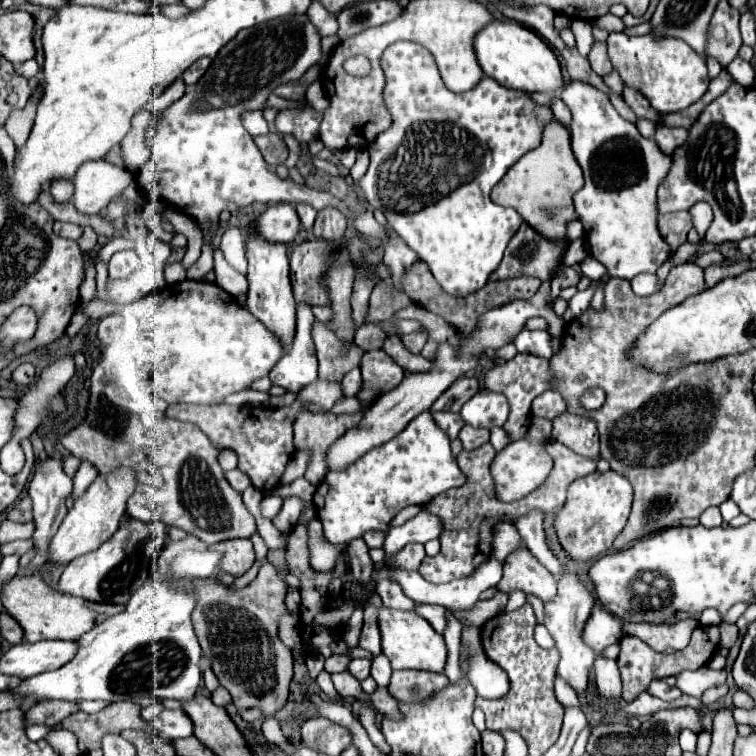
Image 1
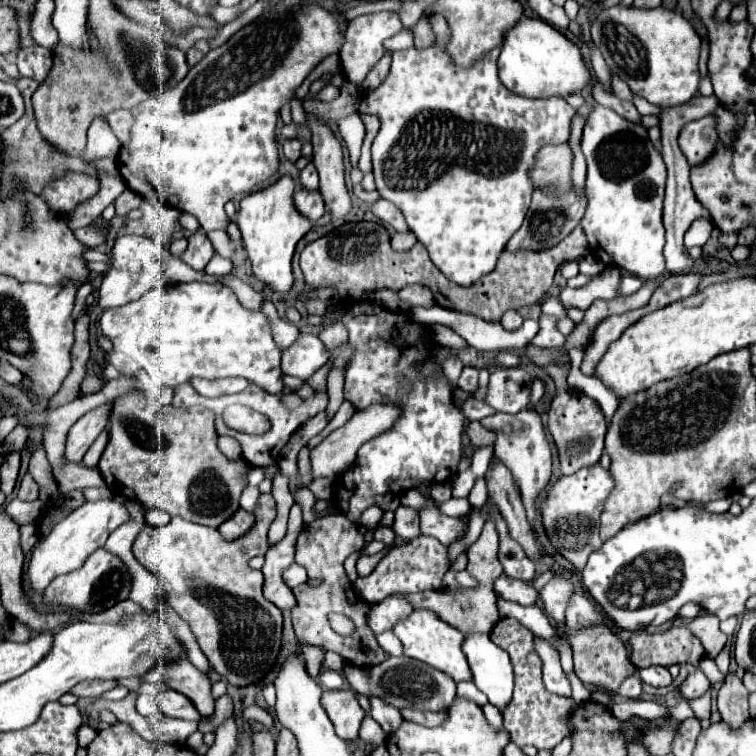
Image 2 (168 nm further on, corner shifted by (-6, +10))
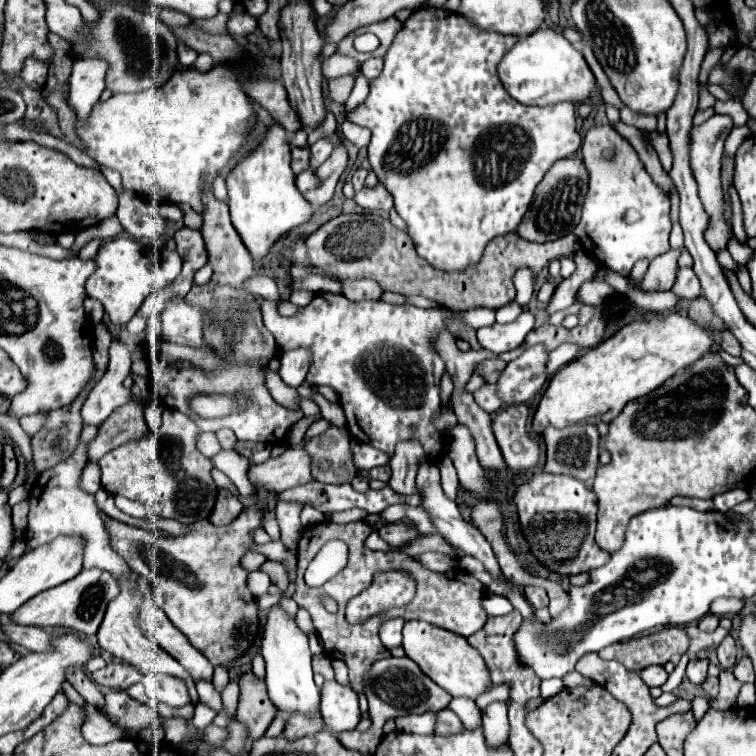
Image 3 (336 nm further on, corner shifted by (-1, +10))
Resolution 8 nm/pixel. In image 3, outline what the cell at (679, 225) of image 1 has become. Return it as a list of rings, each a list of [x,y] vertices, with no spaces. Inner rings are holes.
[[[678,268],[676,270],[676,282],[674,282],[674,288],[672,292],[680,298],[686,298],[686,300],[694,300],[698,296],[702,296],[702,290],[700,290],[700,282],[694,274],[692,268]]]

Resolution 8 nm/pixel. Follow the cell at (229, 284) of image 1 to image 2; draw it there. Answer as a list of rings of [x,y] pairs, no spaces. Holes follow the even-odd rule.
[[[211,232],[211,234],[207,234],[209,236],[209,240],[213,242],[213,246],[215,246],[215,250],[217,250],[217,254],[221,254],[221,256],[225,256],[225,258],[229,258],[229,254],[233,254],[233,242],[229,242],[229,236],[225,234],[225,232]]]

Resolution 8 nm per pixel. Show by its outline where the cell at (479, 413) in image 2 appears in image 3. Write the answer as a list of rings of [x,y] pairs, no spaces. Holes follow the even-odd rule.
[[[488,384],[488,386],[478,388],[478,390],[474,392],[474,400],[476,400],[476,404],[478,404],[482,410],[486,410],[488,414],[498,412],[500,406],[502,406],[502,402],[500,402],[498,396],[496,396],[496,386],[494,386],[494,384]]]

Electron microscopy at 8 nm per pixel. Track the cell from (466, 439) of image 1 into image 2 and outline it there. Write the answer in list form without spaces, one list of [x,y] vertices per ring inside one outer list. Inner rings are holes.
[[[521,410],[517,414],[497,412],[481,420],[481,424],[497,434],[497,456],[513,472],[513,478],[521,490],[523,504],[527,508],[527,518],[535,518],[535,498],[547,486],[551,478],[551,448],[541,424],[541,416],[535,410]]]

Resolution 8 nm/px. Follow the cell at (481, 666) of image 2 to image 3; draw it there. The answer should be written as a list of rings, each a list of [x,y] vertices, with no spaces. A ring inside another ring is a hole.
[[[494,702],[482,712],[484,736],[488,746],[500,746],[508,740],[508,708],[506,702]]]

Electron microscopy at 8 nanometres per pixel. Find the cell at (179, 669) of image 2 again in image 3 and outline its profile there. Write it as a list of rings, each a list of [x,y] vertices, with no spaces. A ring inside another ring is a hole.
[[[118,580],[120,586],[122,586],[122,592],[110,602],[108,610],[106,610],[106,616],[100,624],[100,630],[96,634],[98,638],[98,644],[102,650],[108,650],[110,654],[114,654],[116,658],[120,658],[122,662],[134,666],[136,670],[140,670],[142,676],[148,676],[148,674],[168,674],[168,676],[176,676],[180,680],[184,680],[184,684],[188,686],[188,692],[190,692],[190,698],[192,698],[192,704],[198,704],[198,692],[194,688],[194,680],[192,676],[184,670],[184,666],[180,666],[168,652],[164,652],[154,640],[150,638],[144,638],[144,634],[138,630],[136,626],[136,612],[138,612],[138,604],[140,604],[140,596],[132,596],[130,594],[130,586],[122,580]]]

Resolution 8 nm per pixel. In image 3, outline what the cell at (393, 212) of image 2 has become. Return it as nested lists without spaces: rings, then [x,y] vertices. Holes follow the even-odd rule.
[[[380,184],[374,186],[374,188],[362,188],[360,192],[356,192],[354,194],[354,202],[358,206],[362,206],[364,210],[382,210],[382,212],[388,212],[394,206],[392,196]]]

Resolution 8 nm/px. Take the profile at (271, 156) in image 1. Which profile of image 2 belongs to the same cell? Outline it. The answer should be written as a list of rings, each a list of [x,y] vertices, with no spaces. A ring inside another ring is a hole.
[[[285,140],[283,152],[285,152],[285,158],[289,158],[291,162],[297,162],[301,158],[301,140]]]

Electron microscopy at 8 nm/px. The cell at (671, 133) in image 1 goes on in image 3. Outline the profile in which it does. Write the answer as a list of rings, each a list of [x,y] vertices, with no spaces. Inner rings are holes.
[[[714,114],[710,120],[706,120],[700,126],[694,126],[690,132],[690,166],[694,172],[694,178],[698,182],[698,192],[700,192],[700,200],[710,216],[710,226],[706,230],[706,238],[708,244],[712,246],[712,250],[720,250],[726,246],[730,230],[724,224],[724,200],[722,200],[722,186],[720,186],[720,158],[724,152],[724,140],[732,130],[732,118],[730,116],[722,116],[722,114]]]

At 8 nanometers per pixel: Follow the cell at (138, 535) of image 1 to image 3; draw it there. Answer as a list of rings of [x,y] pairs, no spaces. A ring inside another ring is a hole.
[[[82,570],[76,578],[54,586],[44,594],[36,594],[36,598],[28,600],[16,614],[12,614],[12,620],[24,626],[66,626],[80,634],[94,636],[108,602],[116,598],[116,594],[120,594],[120,584],[112,574],[106,570]]]

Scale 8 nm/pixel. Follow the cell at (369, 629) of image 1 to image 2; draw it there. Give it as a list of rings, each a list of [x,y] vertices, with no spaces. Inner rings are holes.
[[[369,506],[369,508],[359,516],[359,524],[361,524],[361,526],[367,526],[367,528],[371,530],[373,526],[377,526],[377,522],[381,520],[381,516],[383,516],[383,512],[381,512],[377,506]]]

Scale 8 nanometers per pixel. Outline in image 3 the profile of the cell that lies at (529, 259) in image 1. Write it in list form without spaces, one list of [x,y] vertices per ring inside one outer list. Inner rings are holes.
[[[580,158],[558,160],[546,172],[544,180],[536,186],[528,214],[522,218],[520,226],[516,228],[516,234],[530,242],[550,242],[550,240],[562,238],[564,234],[570,234],[576,222],[580,220],[580,210],[584,204],[586,190],[588,190],[588,174],[586,174],[584,162]]]

